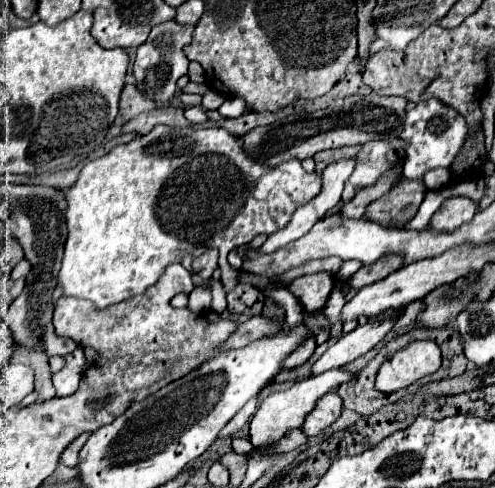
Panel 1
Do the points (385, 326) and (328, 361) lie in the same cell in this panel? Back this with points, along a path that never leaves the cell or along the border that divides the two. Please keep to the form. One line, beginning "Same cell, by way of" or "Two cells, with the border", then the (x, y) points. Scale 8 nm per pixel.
Same cell, by way of (355, 339)

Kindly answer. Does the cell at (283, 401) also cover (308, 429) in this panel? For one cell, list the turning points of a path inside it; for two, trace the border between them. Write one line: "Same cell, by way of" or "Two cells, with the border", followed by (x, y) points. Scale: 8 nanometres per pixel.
Two cells, with the border (301, 428), (305, 417), (316, 407), (317, 401), (323, 395), (336, 390)

